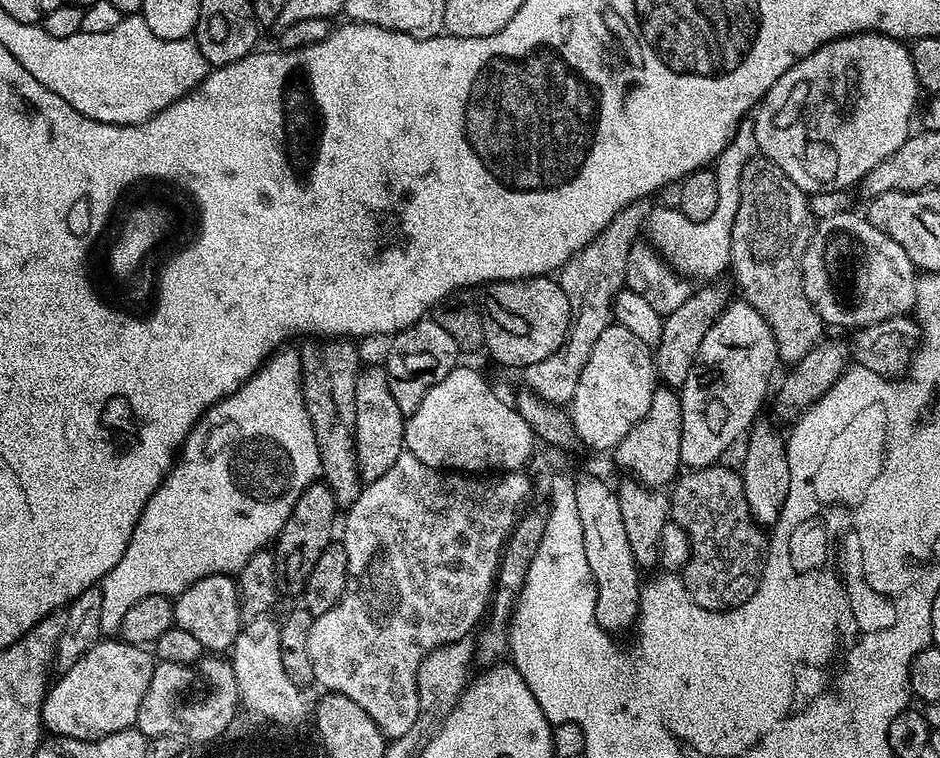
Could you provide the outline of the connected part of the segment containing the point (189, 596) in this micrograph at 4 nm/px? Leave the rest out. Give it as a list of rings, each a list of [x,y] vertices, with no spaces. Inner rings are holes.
[[[214,574],[194,582],[174,600],[175,627],[186,630],[197,642],[202,642],[205,653],[224,654],[238,638],[242,627],[240,592],[231,575]]]

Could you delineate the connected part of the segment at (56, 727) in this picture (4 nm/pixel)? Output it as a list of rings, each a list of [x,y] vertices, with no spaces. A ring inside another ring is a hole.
[[[104,638],[99,644],[95,644],[90,650],[86,650],[86,654],[82,654],[82,658],[78,658],[78,662],[74,662],[74,666],[63,669],[59,673],[60,681],[53,683],[48,689],[48,695],[44,697],[44,726],[51,735],[65,736],[66,738],[78,738],[79,740],[97,740],[103,736],[114,734],[118,730],[126,730],[135,725],[138,718],[138,706],[142,706],[142,697],[146,695],[146,690],[150,687],[150,678],[154,674],[157,661],[154,659],[153,653],[147,647],[139,648],[133,644],[126,644],[119,638]]]

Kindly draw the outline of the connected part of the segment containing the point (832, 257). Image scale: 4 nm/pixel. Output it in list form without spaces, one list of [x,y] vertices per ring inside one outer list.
[[[836,212],[821,219],[804,255],[802,274],[806,298],[829,321],[852,316],[856,326],[865,328],[886,318],[909,315],[916,306],[916,265],[894,238],[882,234],[863,215]]]

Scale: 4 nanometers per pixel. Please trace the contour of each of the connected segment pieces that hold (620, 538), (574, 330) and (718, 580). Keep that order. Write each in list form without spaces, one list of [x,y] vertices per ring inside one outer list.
[[[584,476],[582,478],[579,477],[579,479],[576,480],[574,498],[578,505],[578,519],[582,522],[582,546],[584,547],[584,553],[586,554],[586,566],[590,566],[590,574],[596,583],[596,621],[598,622],[598,626],[602,626],[605,632],[609,634],[624,632],[627,628],[629,631],[629,629],[635,625],[640,614],[640,590],[642,587],[642,579],[640,580],[642,572],[641,569],[636,567],[636,563],[634,562],[634,550],[630,550],[630,538],[626,538],[626,526],[622,522],[622,506],[618,506],[618,498],[616,497],[616,494],[617,489],[613,487],[613,485],[611,488],[606,481],[599,480],[596,476]]]
[[[643,199],[625,206],[609,222],[606,230],[602,230],[602,234],[598,234],[598,238],[594,238],[578,254],[571,256],[564,263],[563,268],[559,269],[558,279],[562,290],[566,290],[566,298],[570,302],[572,324],[568,327],[568,336],[562,342],[562,346],[558,350],[554,350],[554,354],[550,354],[550,358],[542,358],[542,362],[534,362],[529,368],[523,369],[522,376],[528,383],[525,384],[527,391],[538,394],[538,398],[557,406],[571,405],[574,390],[578,387],[578,377],[582,374],[582,366],[586,366],[586,358],[590,358],[590,350],[594,350],[594,342],[598,342],[602,330],[606,330],[606,326],[613,323],[612,302],[616,299],[616,293],[625,287],[624,275],[626,274],[627,259],[631,248],[641,239],[642,229],[645,227],[650,211],[648,203],[647,199]]]
[[[717,462],[709,466],[708,468],[698,468],[695,470],[688,470],[683,473],[671,485],[670,488],[670,516],[671,519],[678,526],[682,526],[686,530],[688,535],[688,561],[684,563],[682,569],[682,579],[684,582],[684,589],[690,594],[690,598],[698,606],[703,608],[714,608],[717,610],[727,610],[729,608],[736,607],[737,604],[746,602],[754,594],[756,589],[754,581],[759,577],[763,567],[764,561],[766,559],[766,532],[757,520],[753,518],[750,514],[750,506],[746,502],[746,490],[742,486],[742,478],[740,477],[740,472],[734,467],[723,468],[723,463]]]

